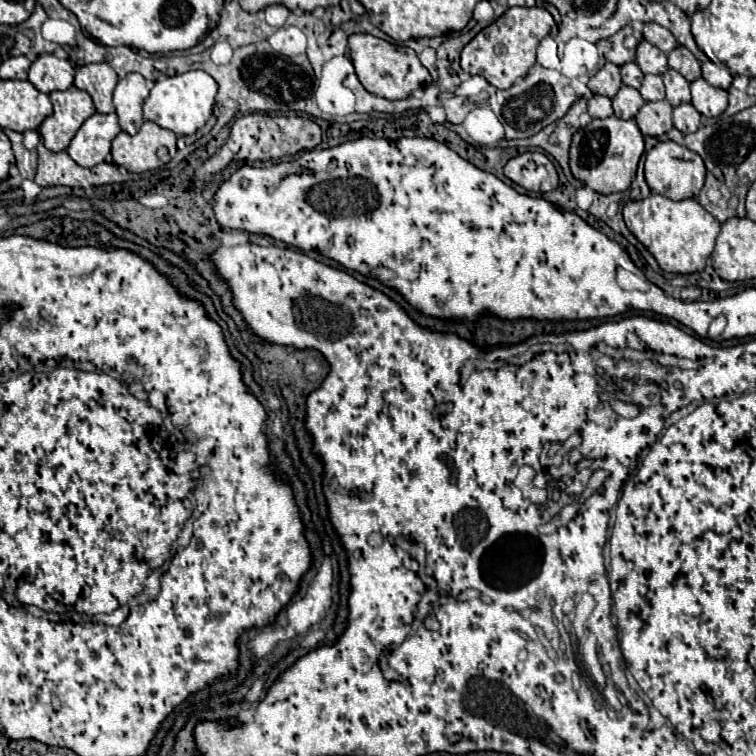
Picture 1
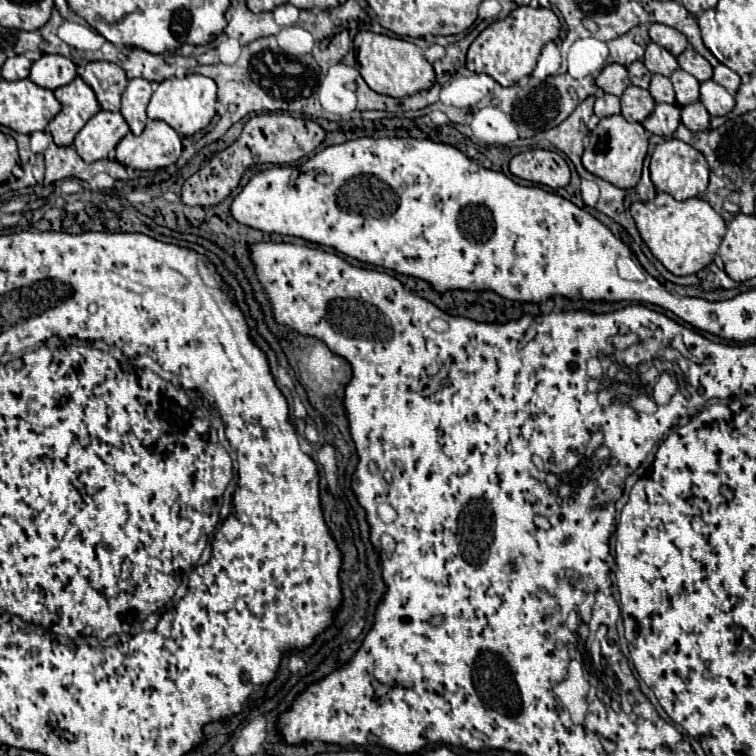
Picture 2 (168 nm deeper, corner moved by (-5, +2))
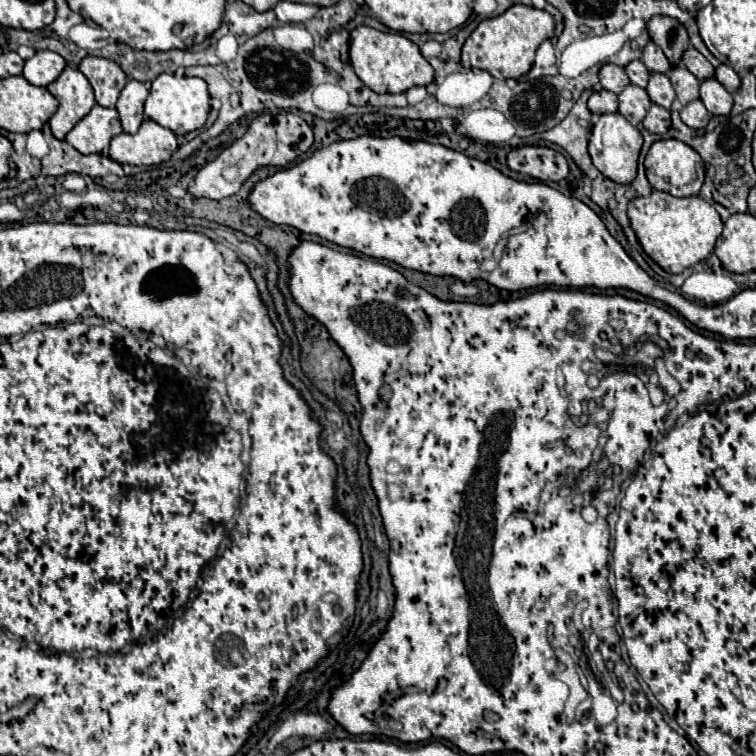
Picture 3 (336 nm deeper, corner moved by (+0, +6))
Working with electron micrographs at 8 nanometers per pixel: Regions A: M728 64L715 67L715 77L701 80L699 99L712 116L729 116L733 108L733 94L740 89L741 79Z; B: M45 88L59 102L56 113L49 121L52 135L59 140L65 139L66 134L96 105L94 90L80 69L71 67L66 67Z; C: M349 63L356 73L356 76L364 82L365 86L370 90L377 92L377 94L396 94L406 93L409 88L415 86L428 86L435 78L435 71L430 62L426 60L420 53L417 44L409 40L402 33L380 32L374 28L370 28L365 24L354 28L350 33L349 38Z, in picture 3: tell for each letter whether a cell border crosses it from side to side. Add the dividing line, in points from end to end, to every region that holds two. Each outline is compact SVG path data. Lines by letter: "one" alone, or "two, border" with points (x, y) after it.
A: two, border (715, 76), (723, 86), (732, 95)
B: one
C: one

